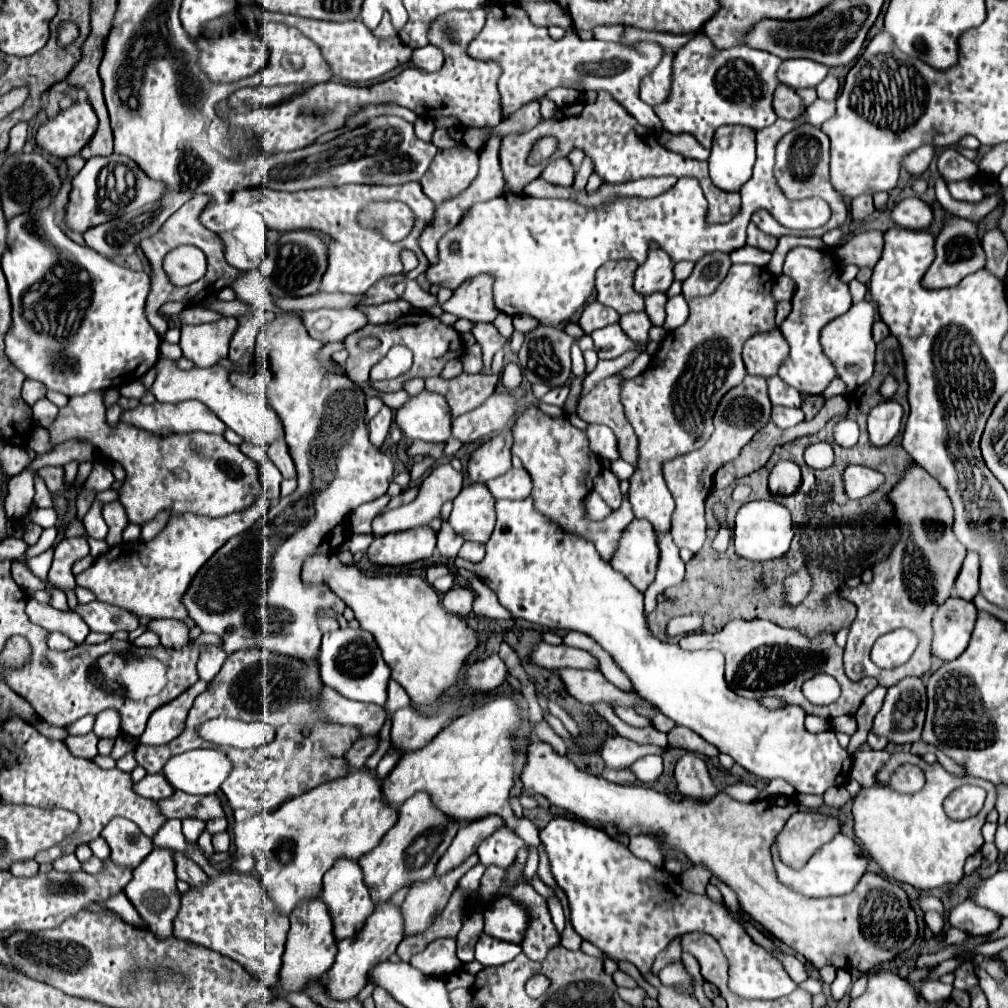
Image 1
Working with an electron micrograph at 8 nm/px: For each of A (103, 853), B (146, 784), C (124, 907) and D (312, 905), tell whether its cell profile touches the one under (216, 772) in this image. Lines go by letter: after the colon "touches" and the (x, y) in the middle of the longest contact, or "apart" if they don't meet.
A: apart
B: touches (168, 781)
C: apart
D: apart

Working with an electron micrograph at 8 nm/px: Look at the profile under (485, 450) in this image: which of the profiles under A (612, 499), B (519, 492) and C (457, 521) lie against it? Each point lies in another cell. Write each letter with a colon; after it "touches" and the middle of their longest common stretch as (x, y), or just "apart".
A: apart
B: touches (498, 476)
C: touches (477, 483)

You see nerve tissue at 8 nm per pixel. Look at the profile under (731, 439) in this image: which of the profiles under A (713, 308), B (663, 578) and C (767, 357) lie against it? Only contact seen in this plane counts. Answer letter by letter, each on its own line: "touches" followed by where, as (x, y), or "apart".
A: touches (691, 451)
B: touches (674, 541)
C: touches (758, 376)

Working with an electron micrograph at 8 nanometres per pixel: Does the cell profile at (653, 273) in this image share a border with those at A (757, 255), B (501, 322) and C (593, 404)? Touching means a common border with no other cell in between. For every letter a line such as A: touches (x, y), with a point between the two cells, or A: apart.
A: apart
B: apart
C: apart

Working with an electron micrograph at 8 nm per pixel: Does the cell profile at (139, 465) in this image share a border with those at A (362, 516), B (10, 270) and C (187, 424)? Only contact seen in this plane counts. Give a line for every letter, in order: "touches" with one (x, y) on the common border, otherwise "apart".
A: apart
B: touches (86, 393)
C: touches (168, 434)

